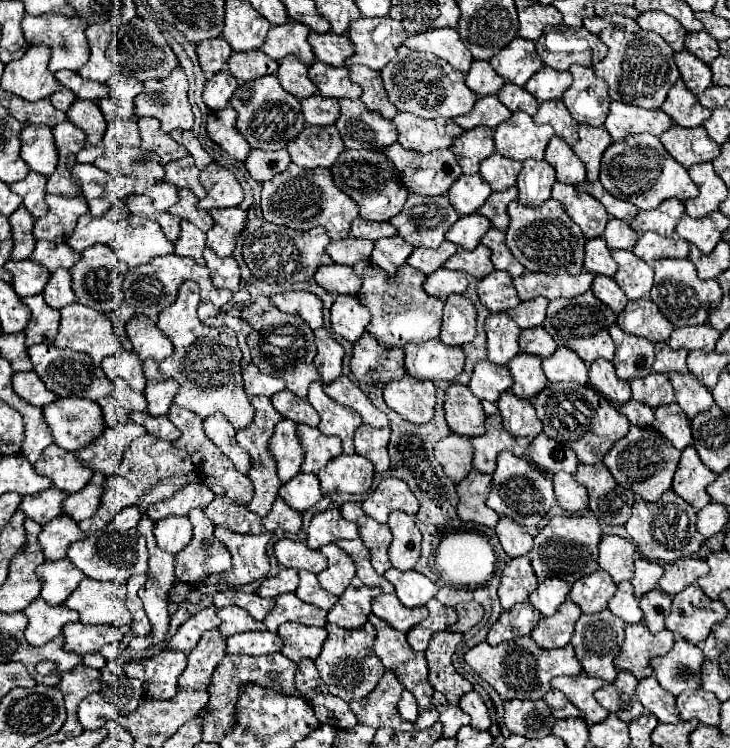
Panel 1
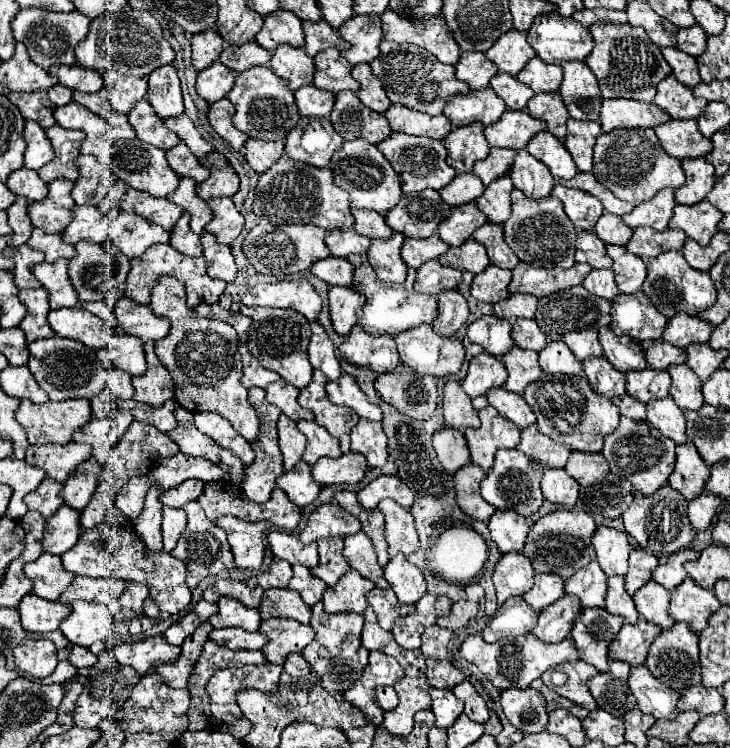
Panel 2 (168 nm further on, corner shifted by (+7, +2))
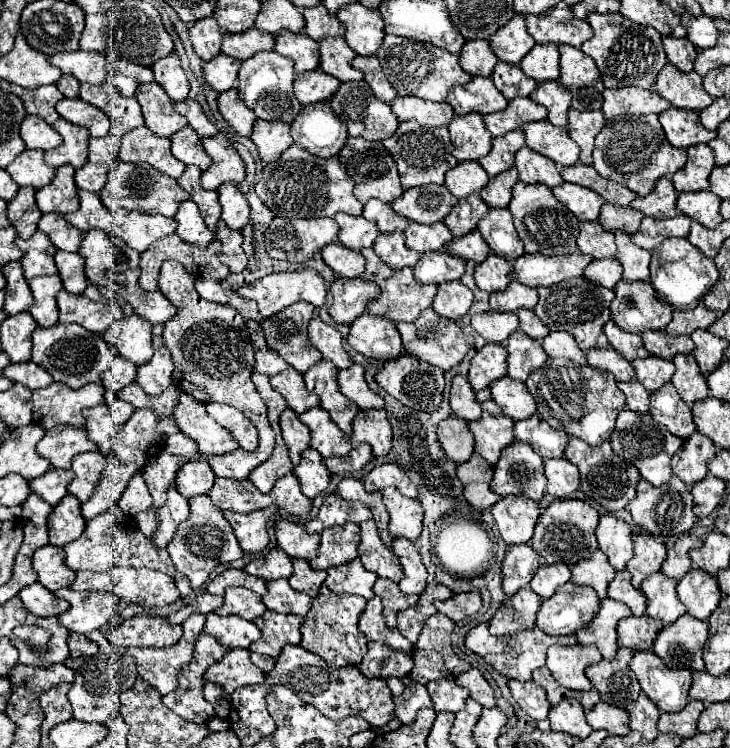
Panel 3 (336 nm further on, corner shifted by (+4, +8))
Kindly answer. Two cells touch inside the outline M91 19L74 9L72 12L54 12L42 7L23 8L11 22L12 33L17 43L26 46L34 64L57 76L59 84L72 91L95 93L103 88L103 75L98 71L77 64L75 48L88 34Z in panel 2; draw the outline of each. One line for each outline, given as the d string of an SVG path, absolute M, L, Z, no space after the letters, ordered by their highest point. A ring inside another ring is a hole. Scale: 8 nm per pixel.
M42 7L23 8L11 22L12 33L17 43L26 46L34 64L49 71L51 66L77 64L75 48L88 34L91 19L74 9L72 12L54 12Z
M79 64L51 66L49 73L51 76L57 76L59 84L72 91L95 93L103 88L103 75Z

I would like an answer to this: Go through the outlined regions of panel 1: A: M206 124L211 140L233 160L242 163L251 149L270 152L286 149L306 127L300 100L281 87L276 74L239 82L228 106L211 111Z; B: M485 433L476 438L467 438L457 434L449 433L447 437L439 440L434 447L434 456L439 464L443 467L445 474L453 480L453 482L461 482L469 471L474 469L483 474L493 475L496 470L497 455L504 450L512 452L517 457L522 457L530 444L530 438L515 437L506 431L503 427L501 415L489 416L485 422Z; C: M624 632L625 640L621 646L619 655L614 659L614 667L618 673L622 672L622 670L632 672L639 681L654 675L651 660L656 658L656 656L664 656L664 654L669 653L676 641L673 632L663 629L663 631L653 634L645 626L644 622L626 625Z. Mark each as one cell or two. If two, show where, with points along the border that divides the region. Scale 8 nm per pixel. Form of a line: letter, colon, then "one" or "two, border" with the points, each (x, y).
A: two, border (228, 104), (236, 111), (236, 129), (251, 148)
B: two, border (470, 439), (473, 454), (472, 468)
C: one

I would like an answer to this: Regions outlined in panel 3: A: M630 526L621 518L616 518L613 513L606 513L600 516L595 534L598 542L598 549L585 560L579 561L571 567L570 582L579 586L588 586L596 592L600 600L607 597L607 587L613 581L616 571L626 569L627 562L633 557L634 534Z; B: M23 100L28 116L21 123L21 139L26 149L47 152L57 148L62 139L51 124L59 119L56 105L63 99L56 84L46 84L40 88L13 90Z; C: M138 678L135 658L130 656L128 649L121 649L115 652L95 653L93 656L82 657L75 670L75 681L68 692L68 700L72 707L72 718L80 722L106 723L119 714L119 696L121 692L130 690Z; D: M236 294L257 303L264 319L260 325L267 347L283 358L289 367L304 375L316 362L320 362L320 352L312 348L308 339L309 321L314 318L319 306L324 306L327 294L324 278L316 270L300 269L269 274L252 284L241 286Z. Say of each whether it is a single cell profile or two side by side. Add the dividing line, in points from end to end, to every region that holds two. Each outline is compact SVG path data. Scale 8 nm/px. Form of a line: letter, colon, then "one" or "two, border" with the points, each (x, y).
A: two, border (598, 549), (603, 552), (607, 561), (616, 570)
B: two, border (28, 115), (38, 115), (50, 125)
C: one
D: two, border (316, 310), (307, 301), (300, 300), (263, 318)

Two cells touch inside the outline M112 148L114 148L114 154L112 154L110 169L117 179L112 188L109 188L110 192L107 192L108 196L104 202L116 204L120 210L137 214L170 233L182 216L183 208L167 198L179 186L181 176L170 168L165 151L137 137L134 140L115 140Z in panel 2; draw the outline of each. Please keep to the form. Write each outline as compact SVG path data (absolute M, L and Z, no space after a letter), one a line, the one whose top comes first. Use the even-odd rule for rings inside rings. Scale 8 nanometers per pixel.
M137 137L134 140L115 140L112 148L114 148L114 154L112 154L110 169L117 179L126 182L133 189L148 192L148 194L152 194L152 197L164 198L170 196L179 186L181 176L170 168L166 161L165 151L161 148L156 148Z
M116 179L110 192L106 196L106 204L116 204L120 210L134 213L161 226L169 232L173 230L176 222L182 216L183 208L168 200L167 197L152 197L152 194L135 190L121 179Z

